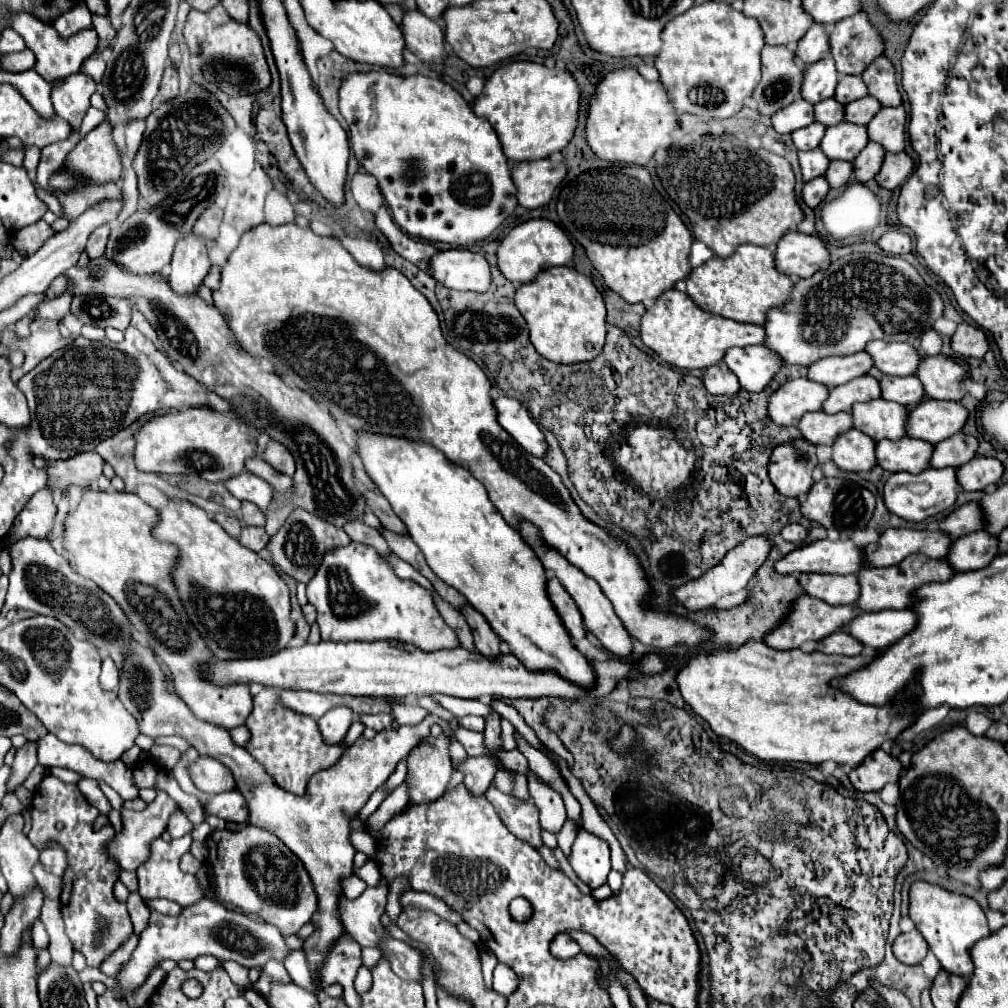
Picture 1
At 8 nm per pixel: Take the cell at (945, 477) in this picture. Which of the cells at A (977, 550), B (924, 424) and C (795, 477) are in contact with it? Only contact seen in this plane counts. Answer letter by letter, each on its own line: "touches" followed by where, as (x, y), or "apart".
A: apart
B: apart
C: apart

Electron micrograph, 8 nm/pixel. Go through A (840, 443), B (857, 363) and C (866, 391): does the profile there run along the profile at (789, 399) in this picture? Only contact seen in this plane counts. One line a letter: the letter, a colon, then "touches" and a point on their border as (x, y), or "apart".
A: apart
B: touches (818, 382)
C: touches (825, 400)

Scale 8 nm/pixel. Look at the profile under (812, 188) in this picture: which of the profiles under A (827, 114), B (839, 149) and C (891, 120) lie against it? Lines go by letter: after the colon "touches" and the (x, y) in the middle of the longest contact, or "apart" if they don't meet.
A: apart
B: apart
C: apart

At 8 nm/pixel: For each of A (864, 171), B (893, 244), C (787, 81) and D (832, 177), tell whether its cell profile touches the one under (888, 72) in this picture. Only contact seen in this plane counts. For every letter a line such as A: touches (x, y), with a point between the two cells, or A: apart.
A: apart
B: apart
C: apart
D: apart

